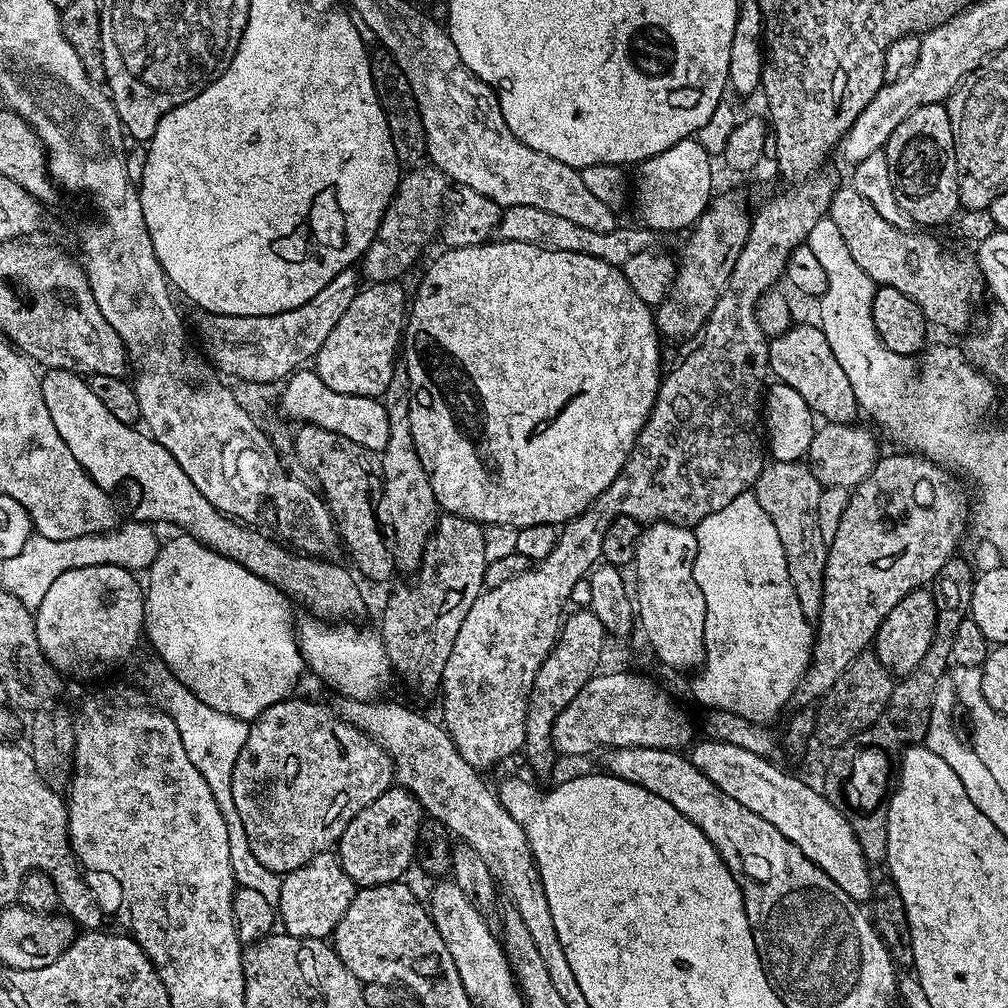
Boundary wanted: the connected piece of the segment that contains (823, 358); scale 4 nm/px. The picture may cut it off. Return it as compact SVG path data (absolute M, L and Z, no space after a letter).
M797 323L788 332L774 337L768 345L768 367L771 375L779 383L790 386L806 398L806 406L812 408L821 421L830 424L851 424L857 419L858 405L854 386L850 386L850 378L838 366L838 358L834 358L834 350L830 350L830 342L826 342L824 329L812 324Z

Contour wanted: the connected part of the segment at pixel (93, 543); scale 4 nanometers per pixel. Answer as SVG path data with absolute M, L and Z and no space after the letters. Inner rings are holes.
M131 522L113 527L106 532L95 532L92 536L83 536L73 540L51 540L39 534L33 534L22 546L22 554L14 554L6 562L8 568L8 581L6 587L9 592L22 602L22 606L35 610L42 606L42 598L46 598L46 590L50 590L50 585L66 570L71 568L81 568L90 563L88 552L149 552L155 554L160 551L162 543L161 537L156 537L151 532L149 525L144 522Z

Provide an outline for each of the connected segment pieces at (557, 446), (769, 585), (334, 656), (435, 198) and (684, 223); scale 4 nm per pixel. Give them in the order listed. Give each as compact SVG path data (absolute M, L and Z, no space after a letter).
M496 238L491 242L485 242L479 248L450 248L441 251L441 256L429 266L424 272L424 277L420 280L420 285L416 288L416 297L411 297L410 311L407 313L405 321L405 335L402 340L402 356L409 378L408 404L410 433L413 434L414 446L416 447L418 458L422 462L422 467L428 475L430 486L433 487L434 498L437 505L447 515L461 516L467 520L474 520L477 524L509 524L515 528L525 528L535 524L555 524L563 526L575 516L580 516L595 502L598 494L618 478L622 466L628 461L628 455L632 453L632 447L636 445L640 438L640 431L648 415L652 412L652 407L656 401L656 395L660 389L662 371L660 372L660 344L661 337L656 330L656 318L653 309L634 290L630 290L630 282L626 282L623 271L617 265L610 262L602 262L602 258L590 258L590 254L578 254L577 252L553 252L550 248L541 248L538 244L527 244L526 242L506 242Z
M751 491L743 492L738 498L734 498L734 502L730 502L730 506L722 506L722 510L718 510L714 514L710 514L706 518L702 518L702 522L697 524L695 529L696 541L698 542L698 550L696 551L696 561L692 563L694 570L694 578L698 582L698 590L702 590L702 598L706 598L706 626L704 627L704 663L702 667L695 673L696 681L692 684L692 692L704 704L712 704L708 706L715 706L722 712L733 712L742 718L751 720L753 722L772 722L772 719L783 710L787 704L793 703L794 697L799 689L801 680L804 679L804 672L808 669L808 662L812 658L812 642L814 639L814 628L807 618L802 614L802 606L798 606L798 594L794 594L794 586L790 586L790 574L786 566L786 554L782 546L782 538L778 538L778 530L774 530L774 522L770 518L770 514L766 514L766 510L762 510L762 506L758 506L758 498Z
M307 619L301 624L299 621L294 631L309 673L325 680L334 691L345 692L343 695L349 700L375 700L387 693L384 691L394 681L394 673L379 631L355 628L352 622Z
M424 167L409 171L412 173L409 176L407 173L396 185L396 192L388 203L372 245L364 251L362 257L362 276L365 281L387 284L404 278L400 276L406 275L415 266L424 247L437 235L446 207L446 197L450 192L450 181L439 168Z
M695 138L680 140L674 146L662 150L662 154L654 154L649 160L641 160L638 165L640 173L637 174L636 180L634 176L634 204L636 200L639 223L657 234L676 232L679 228L691 229L698 217L707 210L708 201L714 195L712 160L710 153Z

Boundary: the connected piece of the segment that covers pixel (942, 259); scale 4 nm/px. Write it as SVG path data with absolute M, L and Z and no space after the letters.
M850 186L833 191L830 219L838 226L842 242L846 242L846 250L850 250L850 258L862 266L873 284L902 290L906 298L915 300L924 311L929 325L936 327L937 324L948 332L961 333L969 327L976 303L986 296L984 275L971 251L959 252L938 237L927 236L924 230L895 228Z

